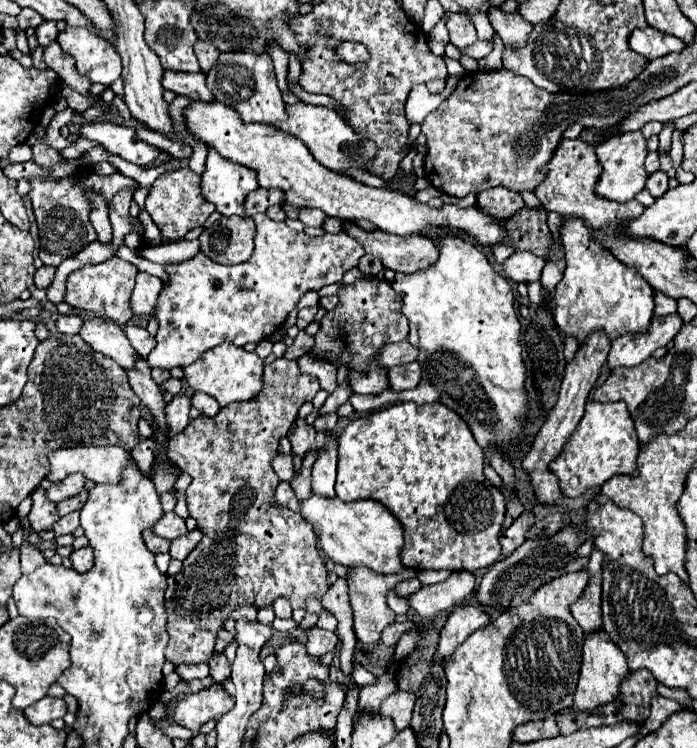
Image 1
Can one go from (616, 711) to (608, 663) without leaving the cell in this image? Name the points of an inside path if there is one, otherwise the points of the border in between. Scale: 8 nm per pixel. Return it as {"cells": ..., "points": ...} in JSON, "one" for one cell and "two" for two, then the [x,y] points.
{"cells":"two","points":[[572,707],[576,711],[595,710],[599,706],[615,701],[620,681],[623,681],[623,678],[630,671]]}

